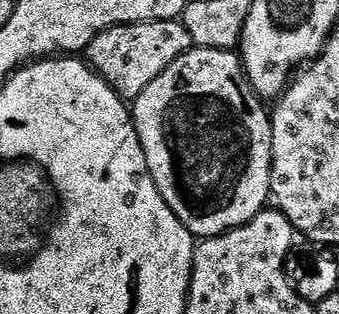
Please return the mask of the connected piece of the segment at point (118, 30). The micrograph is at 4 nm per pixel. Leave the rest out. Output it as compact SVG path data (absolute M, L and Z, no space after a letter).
M182 21L130 23L105 29L87 46L86 62L124 101L133 101L158 75L165 73L173 61L193 44Z

